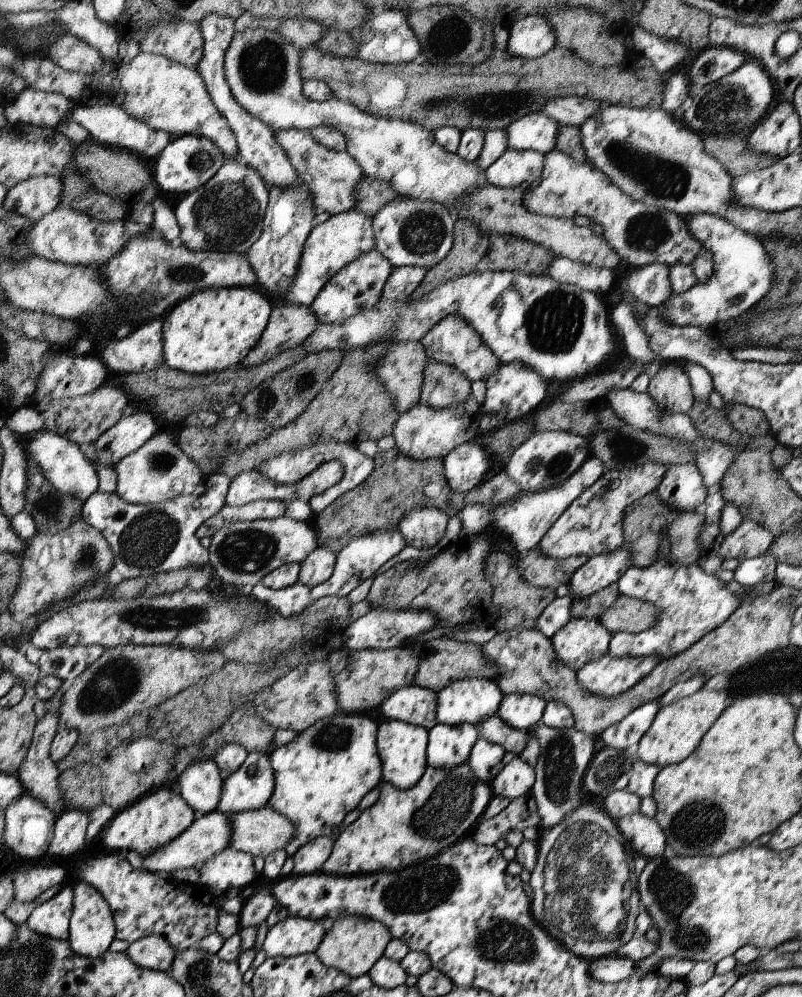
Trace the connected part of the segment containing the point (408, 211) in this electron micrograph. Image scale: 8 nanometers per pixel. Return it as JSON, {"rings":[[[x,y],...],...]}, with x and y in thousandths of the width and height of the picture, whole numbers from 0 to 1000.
{"rings":[[[525,200],[491,201],[466,217],[469,251],[490,268],[522,267],[530,270],[551,263],[565,249],[565,231],[570,219],[549,204]]]}

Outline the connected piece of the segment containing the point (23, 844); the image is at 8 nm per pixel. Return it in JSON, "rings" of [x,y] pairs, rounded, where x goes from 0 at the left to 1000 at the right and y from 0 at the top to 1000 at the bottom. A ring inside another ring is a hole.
{"rings":[[[30,795],[21,803],[15,804],[5,813],[5,846],[16,855],[22,857],[27,864],[36,866],[51,862],[61,855],[62,845],[67,841],[67,827],[71,826],[71,817],[55,808],[46,800]]]}

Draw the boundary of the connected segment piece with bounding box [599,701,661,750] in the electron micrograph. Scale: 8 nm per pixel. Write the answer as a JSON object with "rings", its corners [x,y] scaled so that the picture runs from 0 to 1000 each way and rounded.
{"rings":[[[819,703],[807,704],[783,715],[771,726],[762,726],[752,732],[749,738],[756,749],[781,752],[786,748],[793,748],[813,728],[820,710]]]}

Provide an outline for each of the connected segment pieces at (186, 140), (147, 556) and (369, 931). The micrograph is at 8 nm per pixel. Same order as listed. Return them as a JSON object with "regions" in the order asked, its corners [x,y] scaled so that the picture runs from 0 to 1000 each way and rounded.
{"regions":[[[[229,135],[214,139],[200,156],[193,158],[195,164],[188,176],[200,192],[232,195],[254,187],[277,169],[281,161],[281,154],[271,143],[257,137]]],[[[267,473],[254,478],[239,495],[221,497],[196,507],[157,504],[147,494],[120,493],[102,507],[101,518],[136,542],[145,557],[142,570],[155,581],[190,578],[234,569],[258,574],[263,569],[261,551],[252,548],[244,534],[281,507],[291,481]]],[[[429,919],[416,923],[416,928],[406,934],[393,956],[409,971],[414,970],[434,979],[446,981],[460,977],[465,969],[479,959],[479,953],[489,942],[486,934],[475,925],[450,919]]]]}

